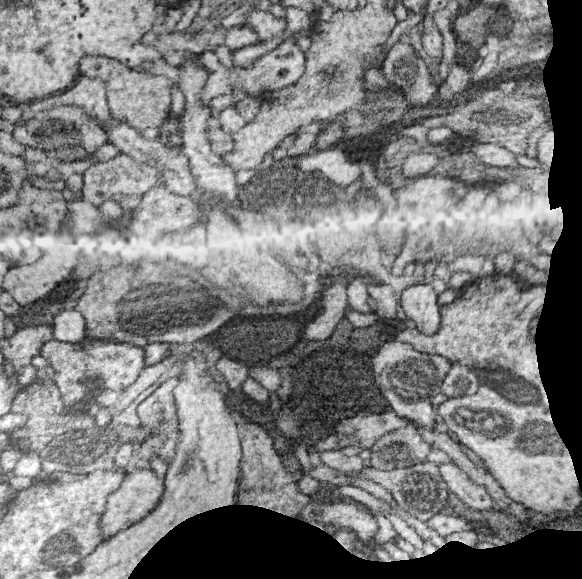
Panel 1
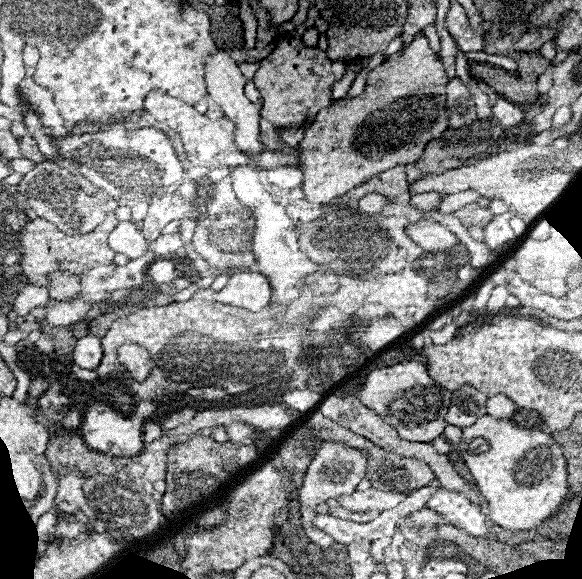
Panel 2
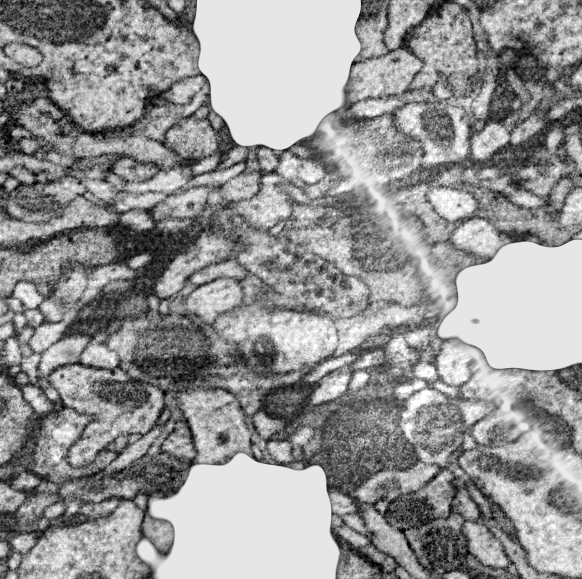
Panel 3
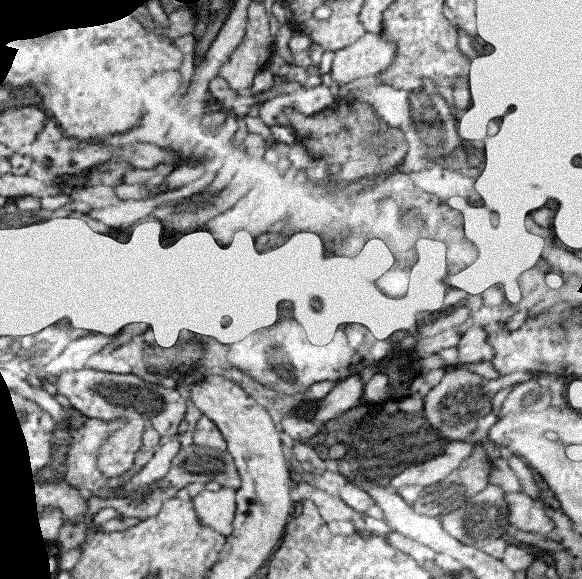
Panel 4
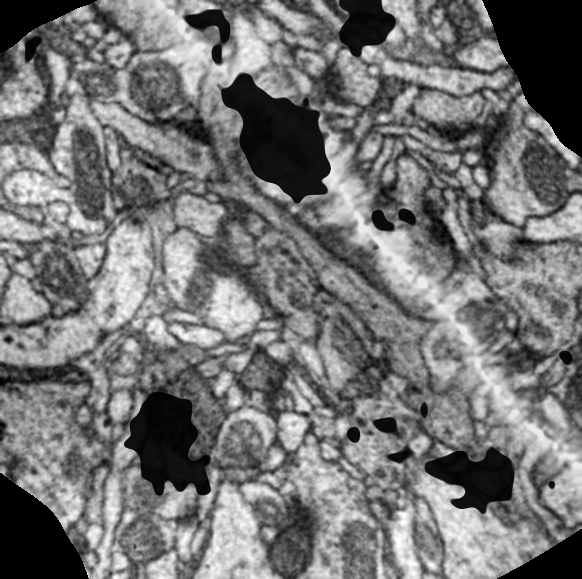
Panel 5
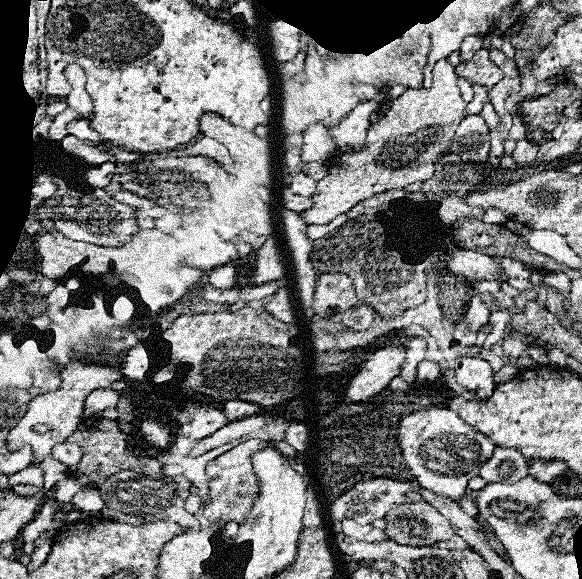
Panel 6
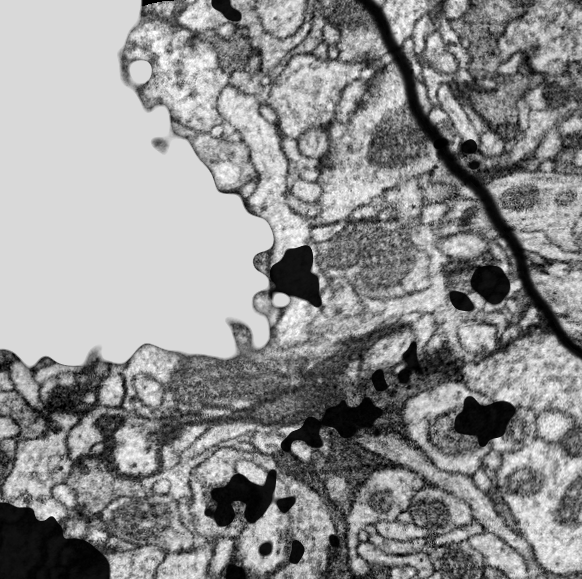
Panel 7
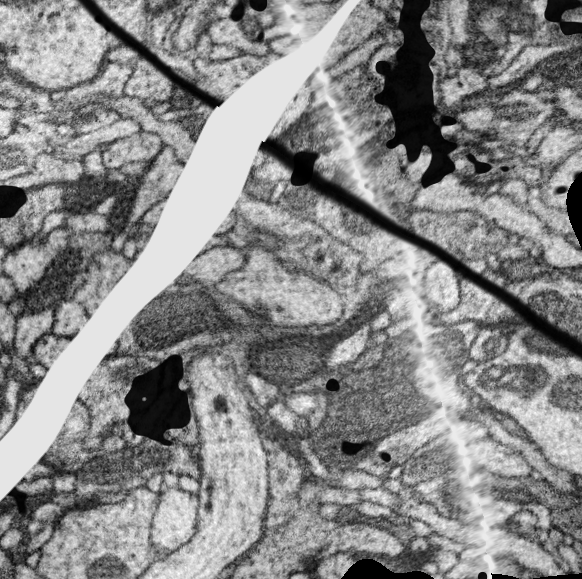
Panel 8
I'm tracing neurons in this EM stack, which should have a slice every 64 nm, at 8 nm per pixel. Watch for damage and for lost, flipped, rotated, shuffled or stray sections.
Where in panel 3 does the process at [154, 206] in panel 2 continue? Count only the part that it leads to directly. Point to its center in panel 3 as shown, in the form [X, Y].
[191, 203]

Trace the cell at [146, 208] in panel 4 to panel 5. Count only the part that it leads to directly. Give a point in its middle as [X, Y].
[252, 56]

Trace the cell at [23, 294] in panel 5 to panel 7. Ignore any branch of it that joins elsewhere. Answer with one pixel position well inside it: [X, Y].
[182, 577]

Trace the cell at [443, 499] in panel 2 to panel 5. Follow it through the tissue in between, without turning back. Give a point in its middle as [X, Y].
[161, 571]

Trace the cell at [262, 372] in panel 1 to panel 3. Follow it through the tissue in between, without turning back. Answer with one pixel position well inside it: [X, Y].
[304, 435]

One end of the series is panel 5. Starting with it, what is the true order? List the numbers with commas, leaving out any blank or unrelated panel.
5, 4, 3, 8, 1, 6, 7, 2

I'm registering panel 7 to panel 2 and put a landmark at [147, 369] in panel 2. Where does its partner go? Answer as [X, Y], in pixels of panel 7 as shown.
[164, 395]

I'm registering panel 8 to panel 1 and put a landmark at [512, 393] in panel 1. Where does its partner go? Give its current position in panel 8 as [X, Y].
[541, 344]

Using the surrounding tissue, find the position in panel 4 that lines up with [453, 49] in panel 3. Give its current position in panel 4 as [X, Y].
[430, 30]

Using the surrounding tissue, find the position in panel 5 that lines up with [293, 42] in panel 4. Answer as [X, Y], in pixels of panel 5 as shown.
[473, 153]

